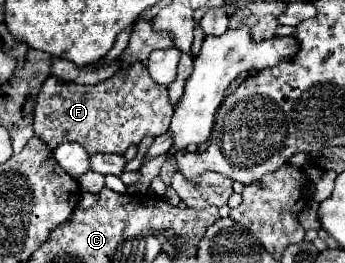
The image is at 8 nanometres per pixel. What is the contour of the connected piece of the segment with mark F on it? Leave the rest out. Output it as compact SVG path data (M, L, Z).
M137 63L129 69L119 69L113 77L97 85L77 85L49 77L33 107L33 129L51 151L63 143L79 143L89 155L123 155L131 145L139 145L145 137L163 135L169 129L171 115L173 105L167 87L151 81L147 69Z

